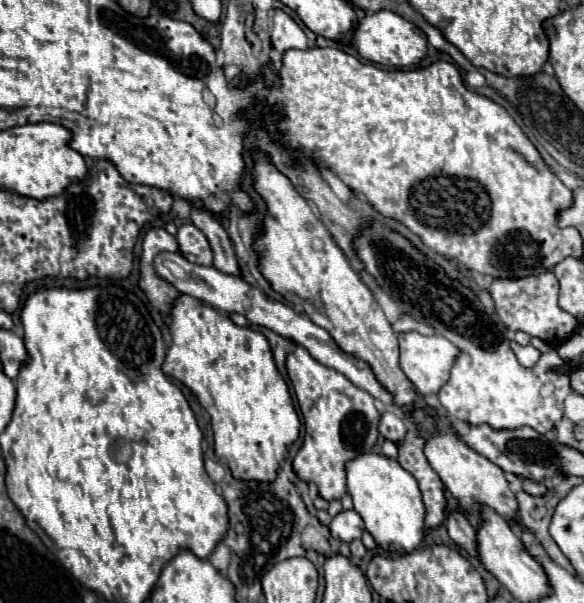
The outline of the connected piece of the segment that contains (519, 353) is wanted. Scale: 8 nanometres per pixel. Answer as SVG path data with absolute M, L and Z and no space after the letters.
M511 340L511 350L515 352L515 356L517 356L519 364L521 364L521 366L525 366L525 368L535 366L535 364L537 364L537 360L541 358L541 352L539 352L537 348L533 348L531 344L527 344L527 346L519 346L517 342L513 342L513 340Z

